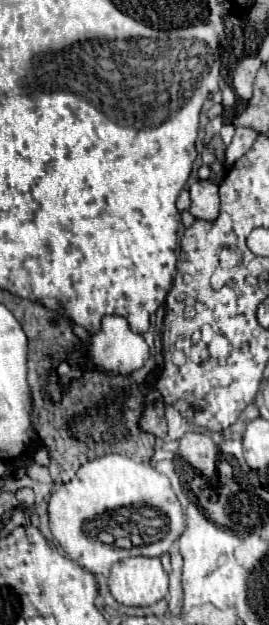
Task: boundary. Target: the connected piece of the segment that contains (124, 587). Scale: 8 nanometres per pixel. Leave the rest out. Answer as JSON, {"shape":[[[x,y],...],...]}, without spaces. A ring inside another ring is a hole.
{"shape":[[[126,558],[112,566],[108,588],[124,606],[152,606],[168,594],[168,574],[160,558]]]}

